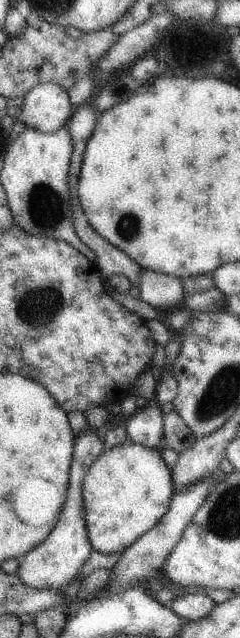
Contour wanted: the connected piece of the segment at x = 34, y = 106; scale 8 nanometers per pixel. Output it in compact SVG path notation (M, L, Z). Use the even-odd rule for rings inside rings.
M48 82L38 84L24 96L21 110L17 120L23 126L53 134L67 126L75 106L69 101L66 90L57 83Z

